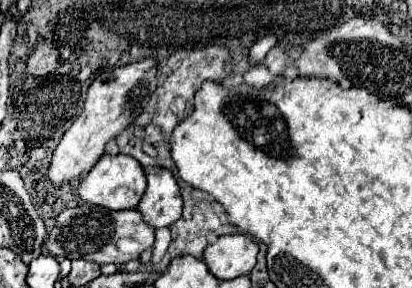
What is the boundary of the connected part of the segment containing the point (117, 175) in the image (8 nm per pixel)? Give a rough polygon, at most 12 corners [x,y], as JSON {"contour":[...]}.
{"contour":[[100,157],[78,185],[84,203],[136,209],[146,175],[134,157]]}

